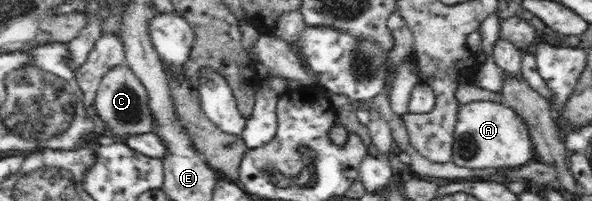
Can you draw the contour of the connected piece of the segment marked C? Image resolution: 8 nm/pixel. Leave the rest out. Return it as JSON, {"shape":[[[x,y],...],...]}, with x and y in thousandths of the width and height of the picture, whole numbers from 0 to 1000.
{"shape":[[[198,323],[179,358],[167,413],[157,512],[159,557],[176,602],[181,672],[194,677],[198,711],[208,711],[208,682],[220,662],[258,657],[258,572],[252,537],[248,443],[223,343]]]}

